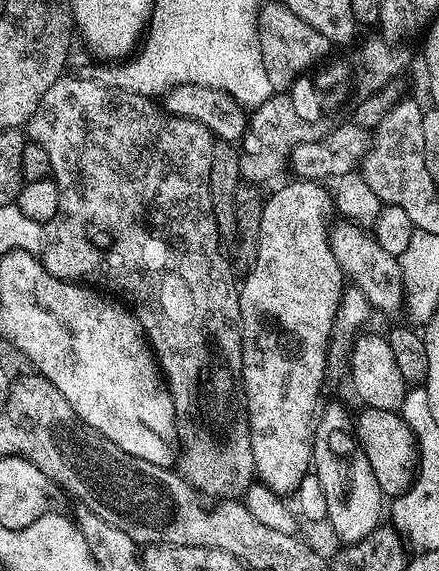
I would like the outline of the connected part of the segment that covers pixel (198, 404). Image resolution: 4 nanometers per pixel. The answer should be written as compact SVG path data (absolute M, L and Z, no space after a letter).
M62 77L55 81L55 85L51 85L51 89L47 89L47 93L43 93L43 97L39 101L39 105L35 109L35 113L29 119L27 124L27 135L32 142L37 143L43 149L47 149L47 153L53 158L53 173L52 178L57 180L57 186L64 189L66 192L77 191L77 207L62 206L60 211L55 213L55 217L51 217L51 221L47 221L41 228L39 258L47 269L47 273L51 273L57 279L63 279L66 283L79 283L82 285L92 285L97 289L105 289L101 287L110 287L113 291L122 291L125 295L130 295L133 298L132 306L136 308L135 314L141 322L141 327L145 331L145 337L149 340L149 346L155 356L156 362L159 364L160 374L163 376L173 398L175 405L175 413L177 414L177 436L179 438L179 471L188 483L197 488L198 491L209 497L241 497L245 491L255 481L255 472L253 470L253 450L251 449L251 433L249 432L249 411L245 408L245 384L241 382L241 293L239 290L238 280L233 280L235 276L235 268L231 262L230 256L221 252L221 242L223 236L217 230L215 213L213 212L213 203L211 199L211 189L209 182L211 181L211 161L212 149L215 142L215 136L203 124L197 120L181 118L178 115L170 114L160 102L154 101L150 96L140 95L139 93L131 93L130 91L120 91L118 87L106 87L104 83L97 82L96 78L89 79L69 79L70 77Z

